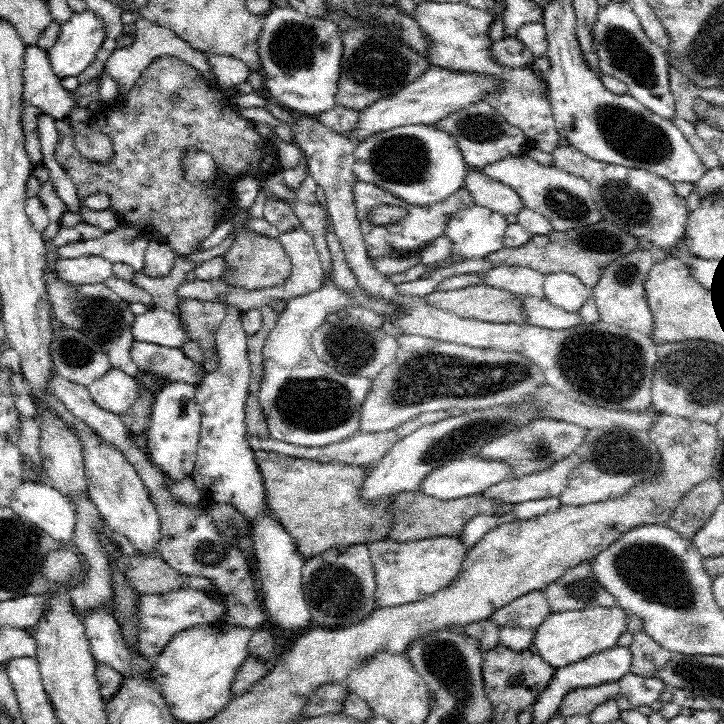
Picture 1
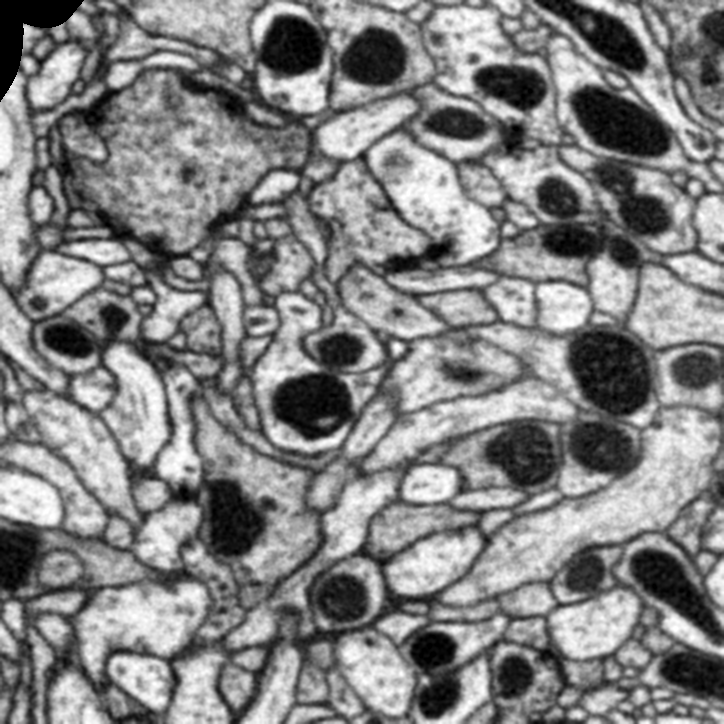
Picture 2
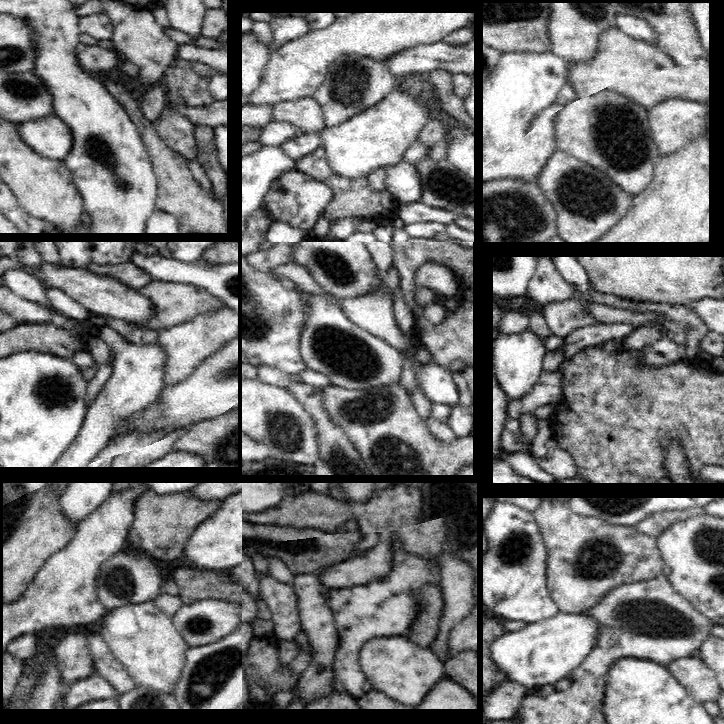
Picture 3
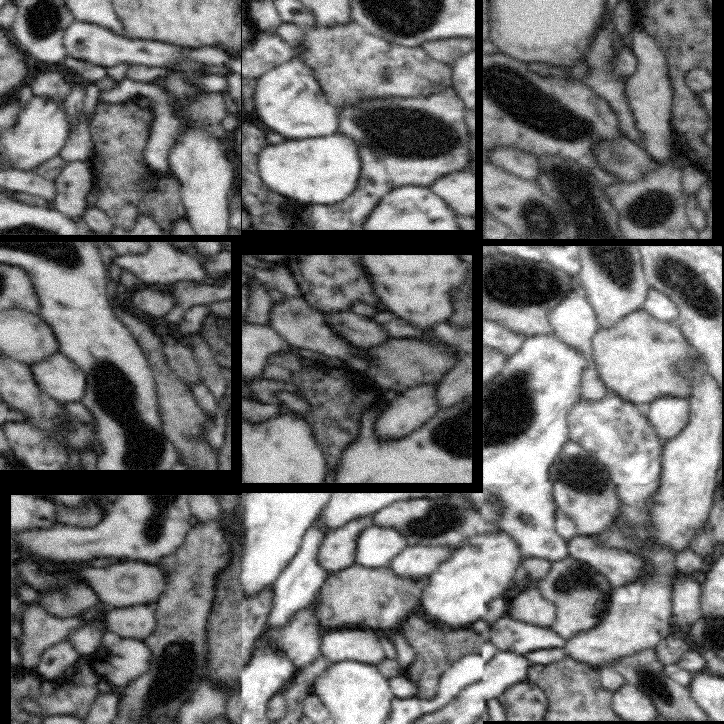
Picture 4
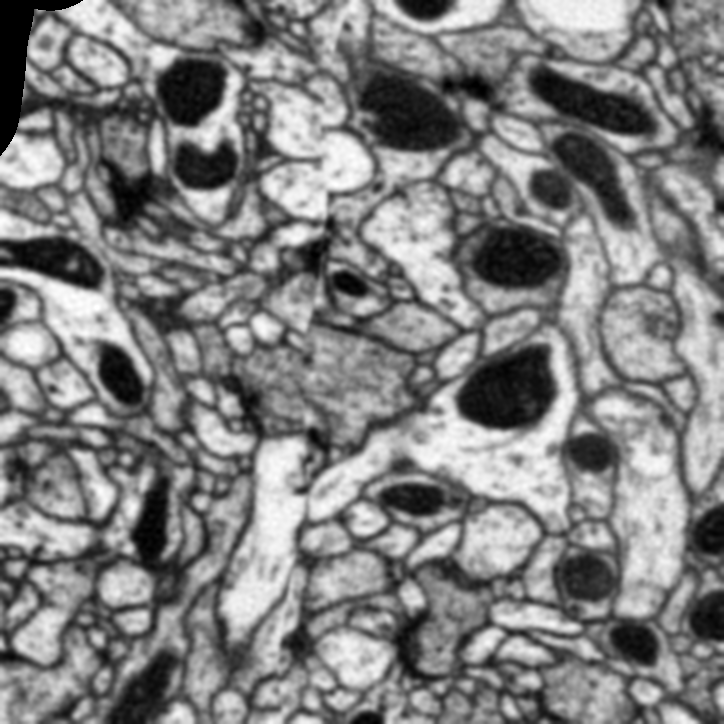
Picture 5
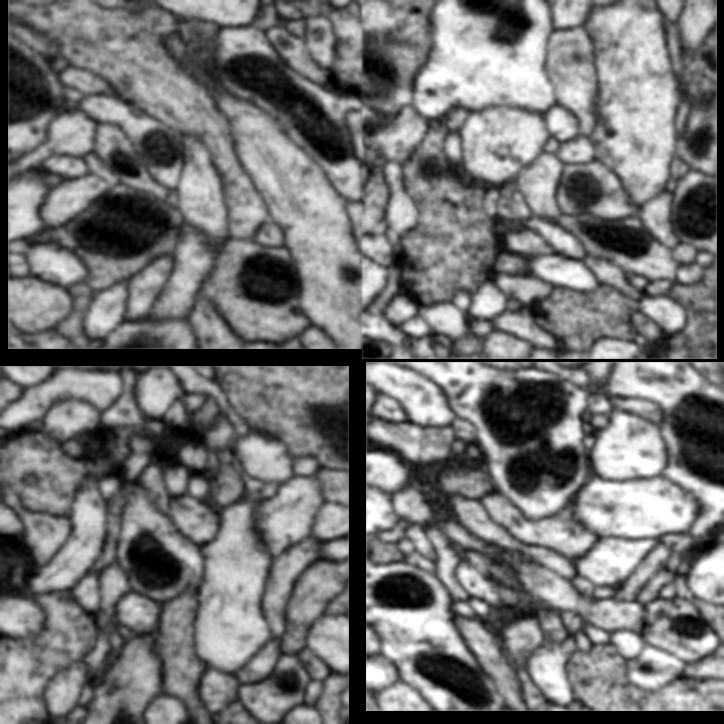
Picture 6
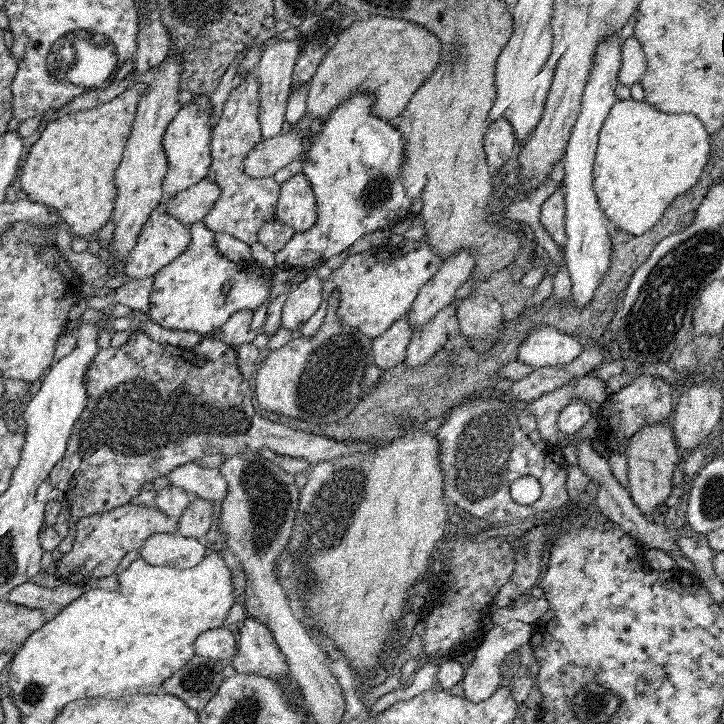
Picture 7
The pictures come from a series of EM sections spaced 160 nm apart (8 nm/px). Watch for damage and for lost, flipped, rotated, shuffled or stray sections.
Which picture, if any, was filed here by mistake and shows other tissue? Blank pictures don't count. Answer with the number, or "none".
7

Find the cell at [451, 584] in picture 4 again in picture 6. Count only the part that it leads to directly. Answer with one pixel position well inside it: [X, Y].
[497, 142]

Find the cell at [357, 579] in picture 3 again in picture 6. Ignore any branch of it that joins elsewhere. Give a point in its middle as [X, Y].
[141, 615]

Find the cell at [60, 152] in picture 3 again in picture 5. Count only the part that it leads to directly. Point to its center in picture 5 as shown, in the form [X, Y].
[66, 388]

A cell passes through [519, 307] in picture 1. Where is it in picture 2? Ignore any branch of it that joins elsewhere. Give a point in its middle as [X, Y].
[469, 308]

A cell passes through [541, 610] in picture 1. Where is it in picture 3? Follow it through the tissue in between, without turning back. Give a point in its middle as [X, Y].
[305, 113]

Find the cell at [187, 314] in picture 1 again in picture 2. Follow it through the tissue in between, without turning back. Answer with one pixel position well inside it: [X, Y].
[204, 335]

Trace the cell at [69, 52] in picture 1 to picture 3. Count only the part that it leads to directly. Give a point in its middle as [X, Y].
[519, 358]

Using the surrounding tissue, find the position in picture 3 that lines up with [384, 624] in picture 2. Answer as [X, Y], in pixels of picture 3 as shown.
[158, 603]

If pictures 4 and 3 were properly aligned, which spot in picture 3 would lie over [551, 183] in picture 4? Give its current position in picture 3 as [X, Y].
[282, 382]

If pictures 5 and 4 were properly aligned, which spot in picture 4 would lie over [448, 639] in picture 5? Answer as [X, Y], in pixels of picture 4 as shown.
[444, 670]

